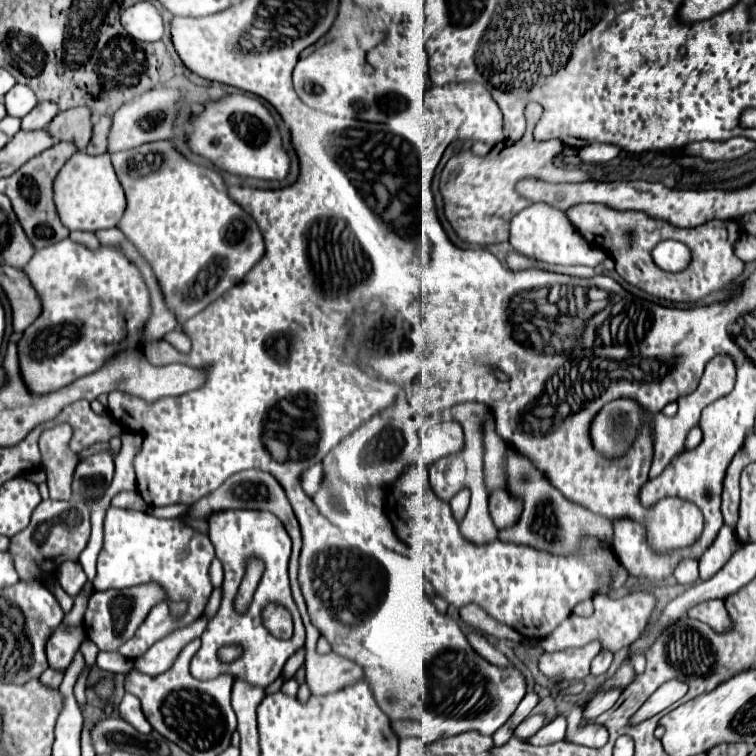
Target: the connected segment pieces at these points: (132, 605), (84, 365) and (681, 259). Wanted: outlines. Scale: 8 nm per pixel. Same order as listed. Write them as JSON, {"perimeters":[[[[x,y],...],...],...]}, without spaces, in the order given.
{"perimeters":[[[[138,585],[128,589],[108,589],[108,591],[94,591],[88,599],[88,609],[84,617],[84,629],[88,639],[92,639],[100,651],[118,651],[124,641],[128,641],[138,625],[146,619],[150,607],[154,607],[162,599],[162,589],[158,585]]],[[[64,239],[56,245],[36,251],[32,261],[28,261],[22,271],[28,275],[42,301],[40,317],[18,341],[20,375],[24,375],[24,385],[30,393],[46,395],[58,391],[78,377],[94,373],[106,361],[106,357],[138,343],[138,333],[150,315],[150,297],[140,271],[118,249],[100,247],[98,251],[90,251],[78,243],[72,243],[70,239]]],[[[662,241],[654,247],[652,251],[652,259],[656,261],[656,265],[664,271],[684,271],[684,267],[688,267],[692,255],[690,249],[686,245],[682,245],[680,241]]]]}

